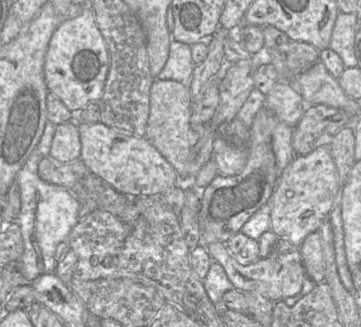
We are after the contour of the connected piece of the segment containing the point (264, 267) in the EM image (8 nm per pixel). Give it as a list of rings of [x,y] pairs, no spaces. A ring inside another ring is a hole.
[[[286,238],[277,239],[273,251],[267,258],[259,258],[249,265],[240,264],[223,242],[213,242],[207,245],[207,250],[212,260],[223,267],[234,289],[240,292],[256,292],[274,303],[297,295],[302,289],[304,278],[307,277],[300,249]]]

